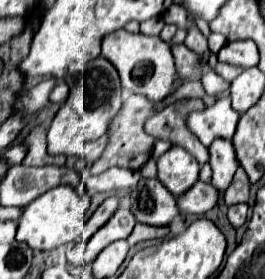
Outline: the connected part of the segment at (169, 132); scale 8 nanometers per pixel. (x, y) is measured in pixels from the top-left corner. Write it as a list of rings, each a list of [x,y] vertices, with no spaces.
[[[201,98],[177,100],[153,114],[149,122],[145,122],[145,130],[147,134],[153,134],[153,138],[183,146],[199,164],[205,164],[209,160],[207,148],[201,146],[201,142],[197,142],[197,136],[185,126],[189,110],[205,110],[205,102]]]

